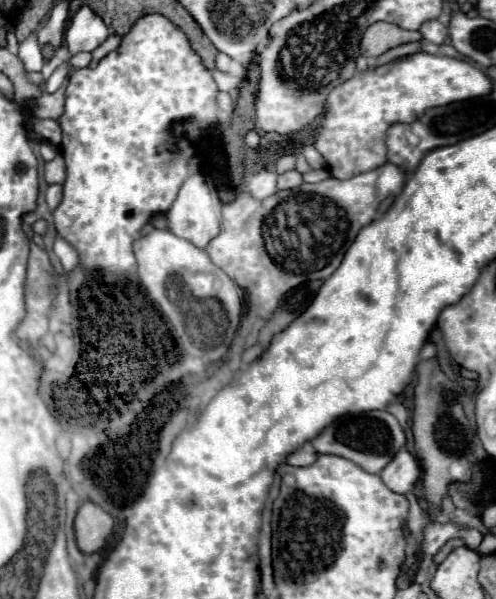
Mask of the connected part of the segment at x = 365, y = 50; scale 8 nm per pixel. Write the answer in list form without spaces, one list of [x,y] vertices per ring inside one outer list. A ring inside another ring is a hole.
[[[373,23],[361,39],[361,55],[367,59],[377,59],[381,53],[397,45],[419,41],[419,39],[421,39],[419,31],[405,31],[389,23]]]

